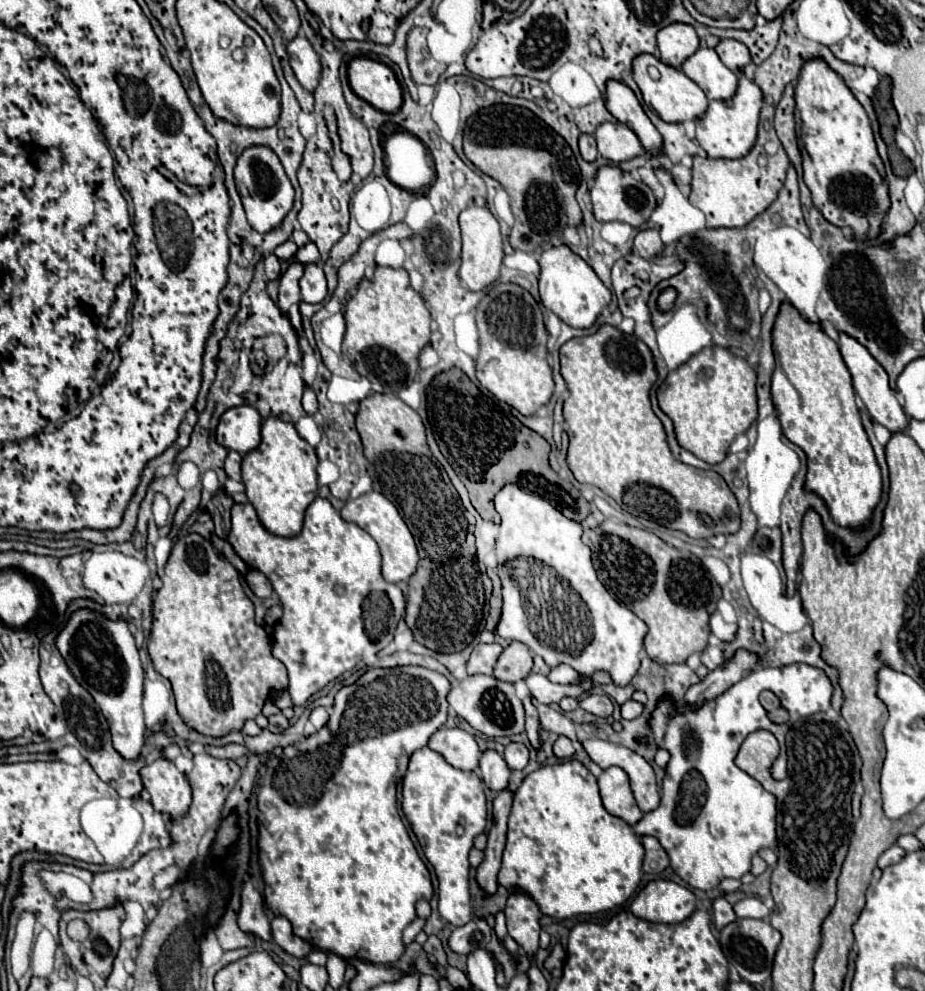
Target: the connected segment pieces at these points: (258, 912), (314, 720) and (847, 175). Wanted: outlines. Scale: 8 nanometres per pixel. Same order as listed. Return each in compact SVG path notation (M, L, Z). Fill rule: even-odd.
M251 884L243 886L239 928L243 932L247 932L249 936L257 936L263 942L271 942L271 928L269 928L269 920L263 912L263 898Z
M315 708L313 712L311 712L311 724L317 728L317 730L321 730L323 726L327 726L327 722L329 722L329 710L325 710L325 708Z
M819 58L807 60L801 68L795 102L801 120L801 144L809 156L809 160L803 160L803 180L811 190L815 208L833 226L849 226L857 238L877 238L891 200L889 188L879 174L883 166L867 112L843 78Z

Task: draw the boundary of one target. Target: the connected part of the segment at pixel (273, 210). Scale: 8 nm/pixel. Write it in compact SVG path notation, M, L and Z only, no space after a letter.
M251 146L239 156L237 166L235 166L235 184L243 200L249 224L261 234L279 228L287 212L293 208L293 198L295 198L293 186L277 154L267 146Z

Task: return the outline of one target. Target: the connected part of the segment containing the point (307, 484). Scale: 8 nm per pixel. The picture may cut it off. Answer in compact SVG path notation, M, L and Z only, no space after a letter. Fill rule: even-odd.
M267 418L263 422L263 430L261 430L261 444L243 458L241 470L243 470L243 484L245 484L247 500L255 508L257 518L263 524L263 528L275 536L285 536L285 538L297 536L303 528L303 516L305 516L307 506L317 498L319 486L317 486L315 448L311 448L305 440L301 440L301 436L297 434L297 430L291 422L283 422L281 418Z

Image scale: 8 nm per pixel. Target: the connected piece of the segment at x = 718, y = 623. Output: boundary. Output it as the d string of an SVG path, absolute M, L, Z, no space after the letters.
M715 610L715 612L711 614L711 632L713 632L719 640L723 640L723 642L731 642L731 640L735 638L737 624L725 624L723 618L721 618L721 614Z

